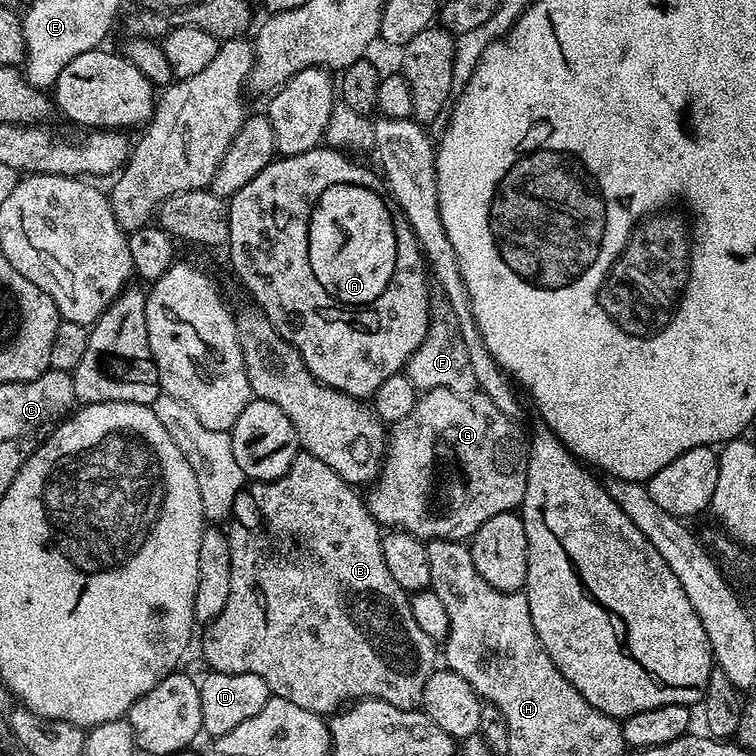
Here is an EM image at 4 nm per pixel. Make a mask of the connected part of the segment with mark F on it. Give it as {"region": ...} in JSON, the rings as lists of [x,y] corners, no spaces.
{"region":[[[444,298],[433,299],[431,305],[432,321],[428,324],[428,333],[422,346],[418,346],[418,350],[414,350],[414,354],[408,359],[407,376],[417,390],[445,388],[463,396],[475,393],[477,384],[474,371],[470,366],[469,355],[466,354],[462,334],[459,333],[456,316],[451,312],[451,307]]]}

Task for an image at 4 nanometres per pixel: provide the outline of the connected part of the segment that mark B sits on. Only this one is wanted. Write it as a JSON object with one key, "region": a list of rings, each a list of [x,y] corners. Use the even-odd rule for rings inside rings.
{"region":[[[303,450],[297,451],[290,470],[282,478],[252,482],[246,490],[241,490],[232,507],[232,528],[227,529],[230,542],[230,596],[226,598],[222,614],[218,614],[218,618],[214,618],[203,629],[204,637],[200,640],[200,652],[211,671],[222,674],[258,674],[258,678],[266,682],[271,695],[286,698],[286,702],[294,702],[294,706],[302,706],[302,710],[321,714],[335,714],[349,702],[369,698],[390,702],[390,706],[399,708],[416,710],[421,707],[426,682],[438,664],[438,648],[434,641],[426,638],[418,622],[414,622],[409,593],[404,592],[398,582],[394,582],[394,577],[386,567],[386,558],[382,558],[381,525],[368,513],[367,503],[361,493],[359,496],[356,492],[359,491],[347,484],[337,472],[330,470],[326,462],[318,462],[318,458]]]}

